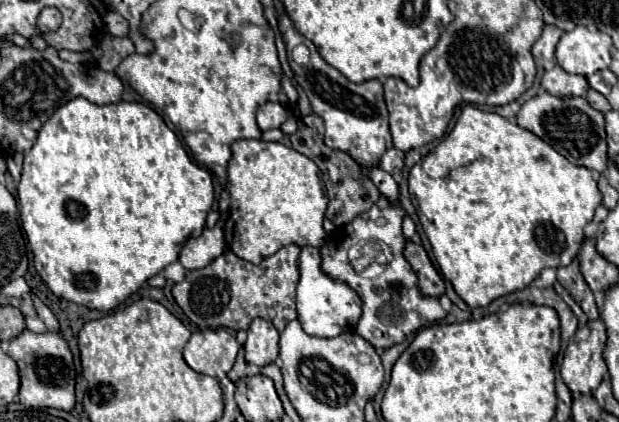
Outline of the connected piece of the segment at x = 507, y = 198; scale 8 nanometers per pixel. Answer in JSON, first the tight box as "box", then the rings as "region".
{"box":[408,105,602,307],"region":[[[466,105],[454,125],[454,129],[450,131],[450,135],[446,135],[438,147],[428,153],[420,165],[412,167],[410,177],[408,177],[408,185],[410,185],[410,195],[414,197],[414,205],[416,205],[416,213],[420,217],[420,223],[432,243],[432,251],[434,257],[440,265],[442,275],[452,283],[454,291],[470,305],[470,307],[486,307],[490,305],[494,299],[520,291],[524,287],[528,287],[532,283],[534,277],[540,275],[540,271],[544,267],[560,267],[560,265],[570,265],[570,261],[578,255],[584,235],[582,229],[586,223],[592,221],[596,207],[602,203],[602,193],[596,187],[596,179],[592,177],[592,171],[586,167],[578,167],[572,165],[568,159],[564,159],[558,151],[554,151],[548,143],[544,143],[540,137],[536,137],[532,131],[522,129],[520,125],[516,125],[515,118],[504,119],[496,113],[490,111],[480,111],[472,105]]]}

